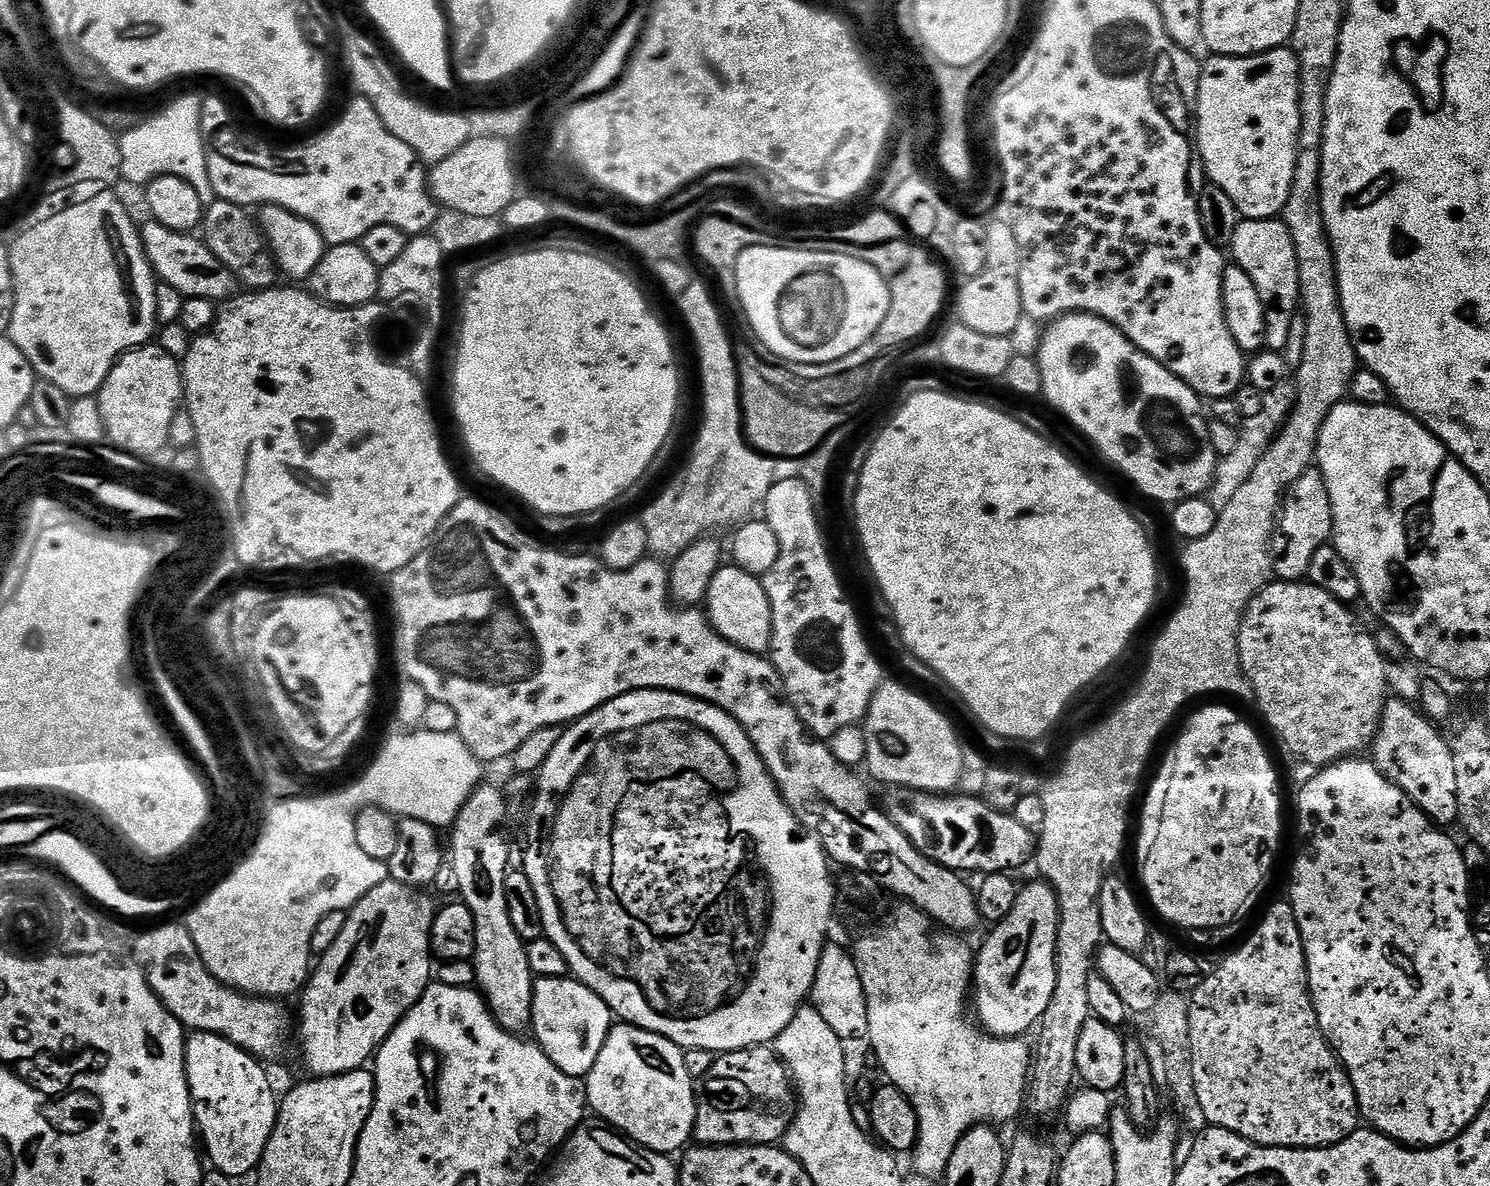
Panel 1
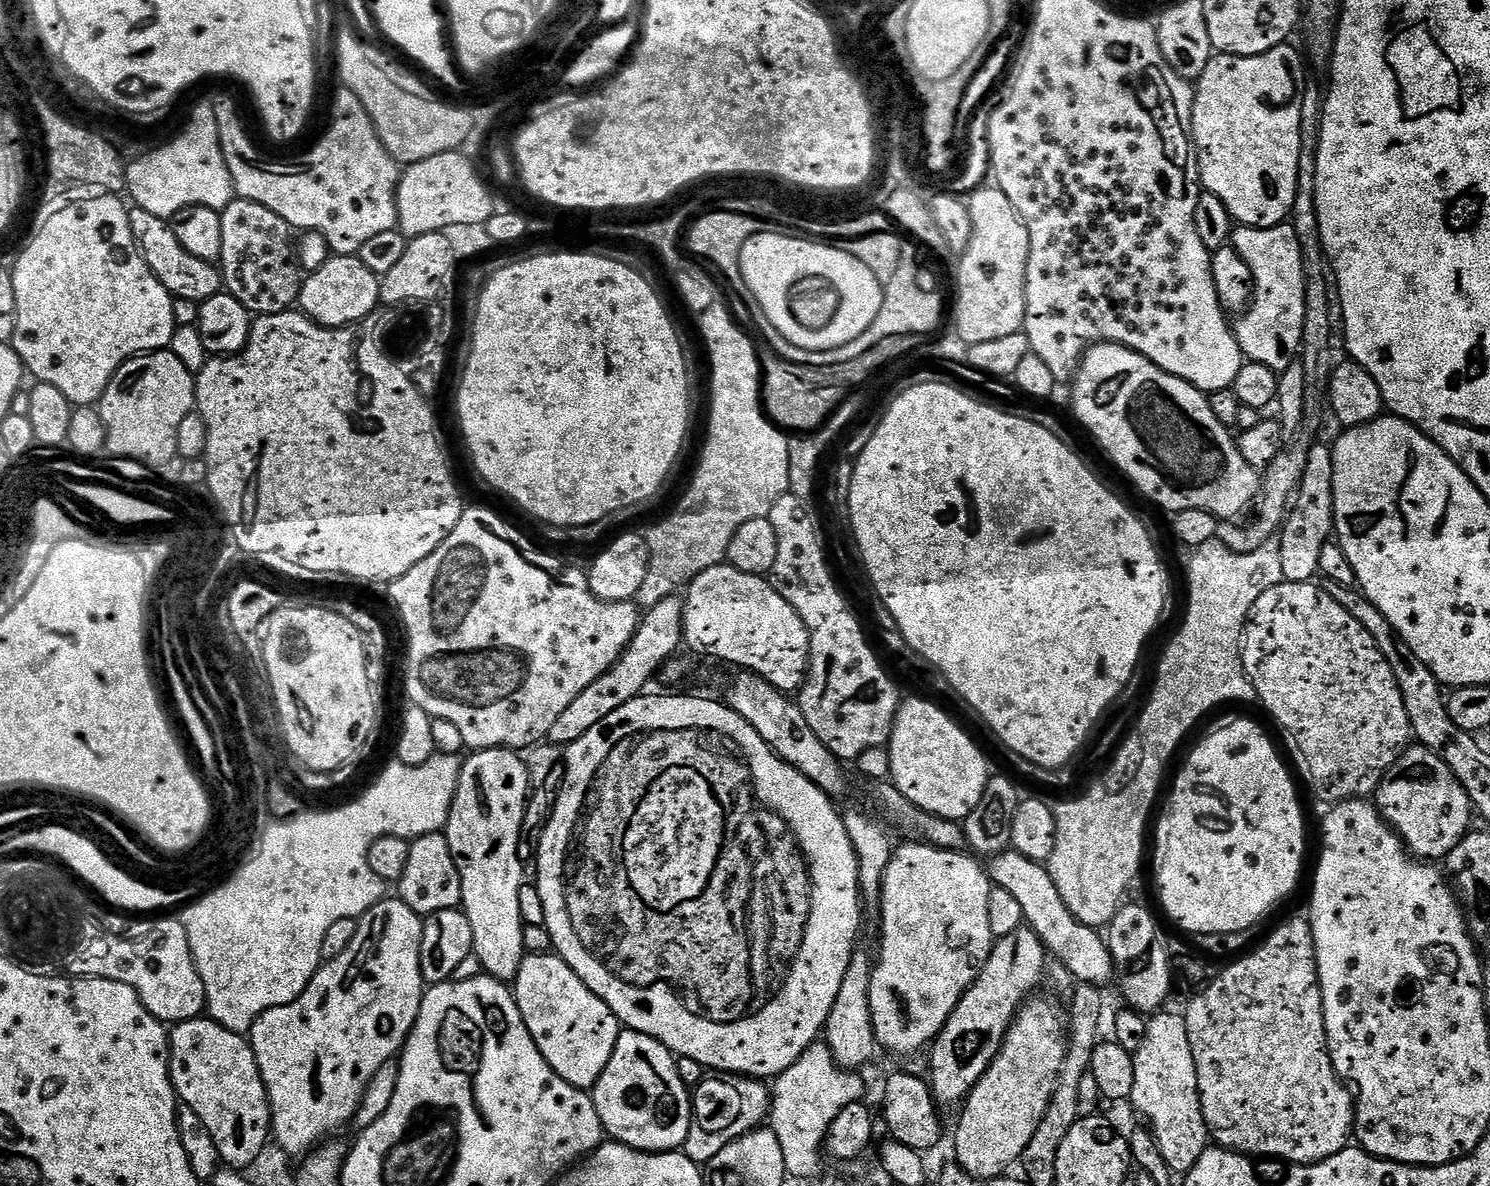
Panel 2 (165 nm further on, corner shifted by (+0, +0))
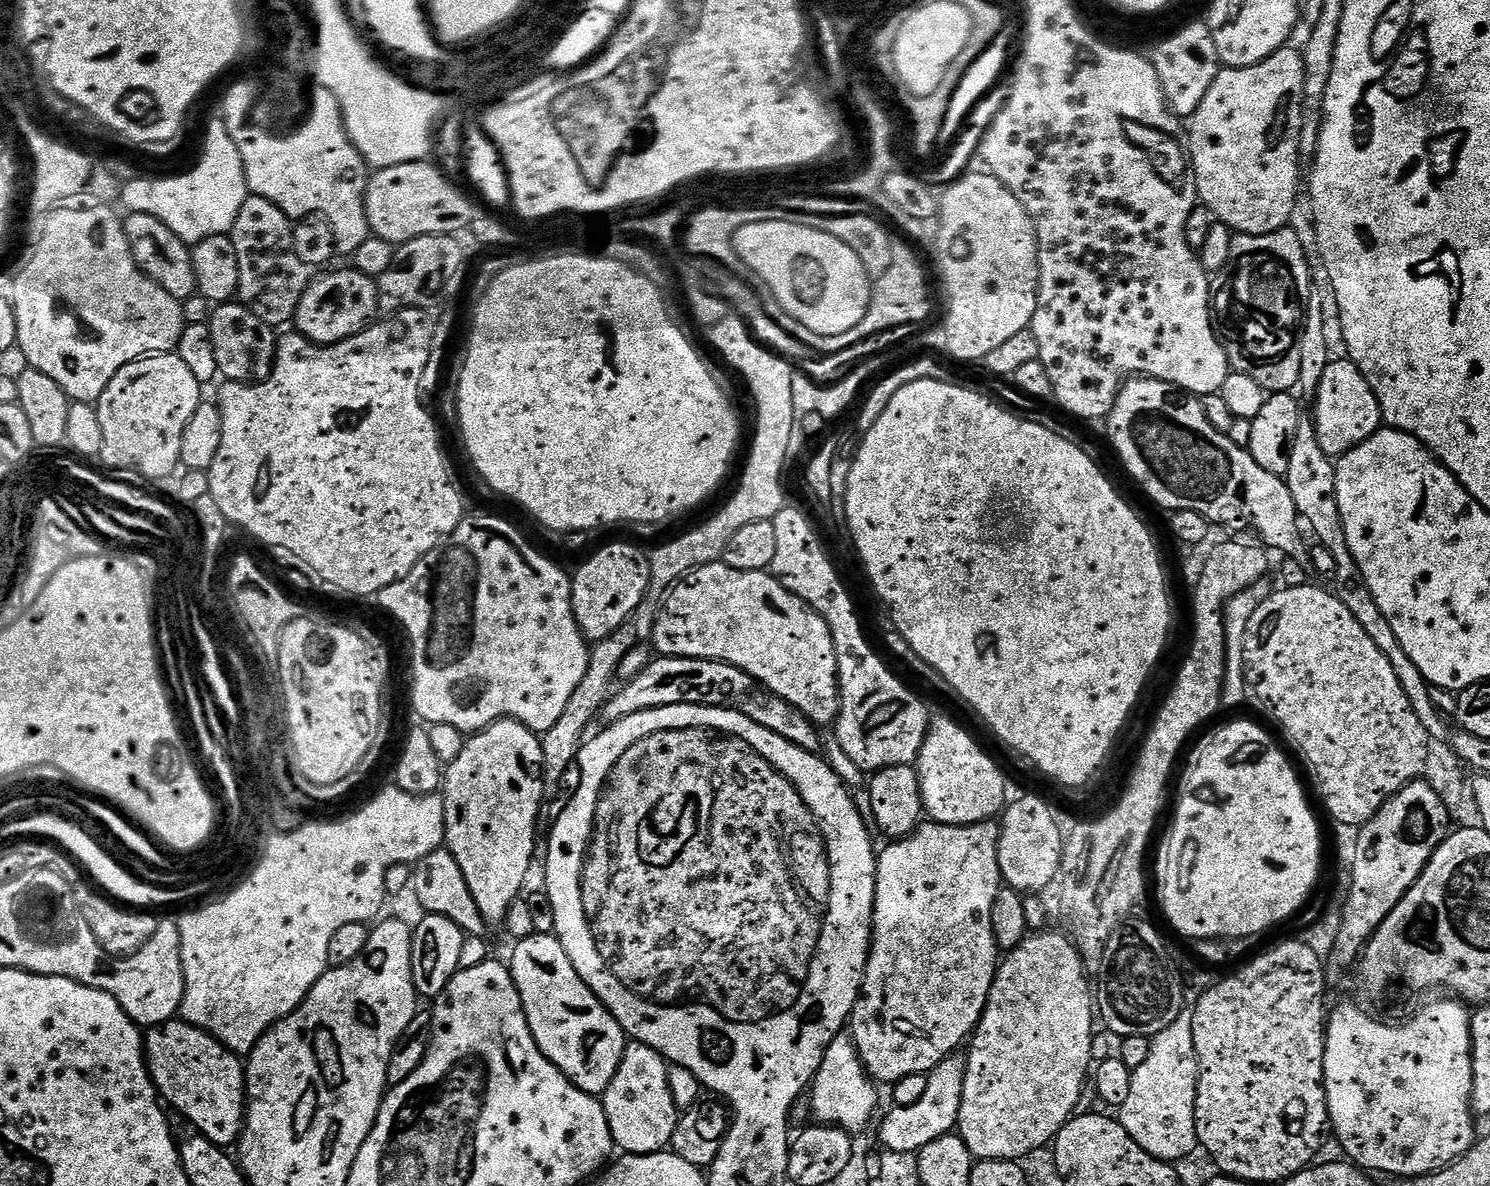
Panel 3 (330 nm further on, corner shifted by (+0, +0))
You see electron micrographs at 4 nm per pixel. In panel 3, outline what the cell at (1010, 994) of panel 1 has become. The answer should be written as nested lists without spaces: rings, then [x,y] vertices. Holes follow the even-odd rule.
[[[953,1054],[927,1073],[926,1094],[914,1102],[914,1106],[893,1107],[892,1113],[880,1124],[878,1140],[890,1151],[920,1153],[934,1138],[949,1135],[959,1125],[962,1110],[962,1090],[966,1082],[967,1055]]]

